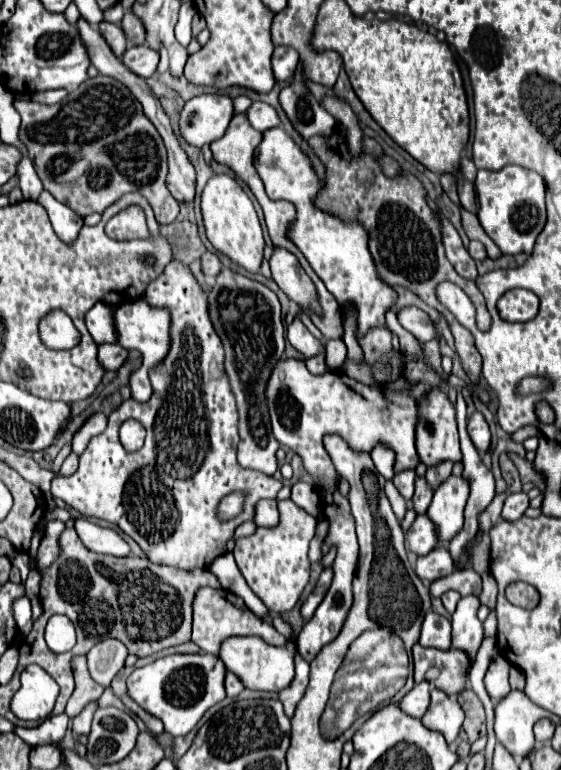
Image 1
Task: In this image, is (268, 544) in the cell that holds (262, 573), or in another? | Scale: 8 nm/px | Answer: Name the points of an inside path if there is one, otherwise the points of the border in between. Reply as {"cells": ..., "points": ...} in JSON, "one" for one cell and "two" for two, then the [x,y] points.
{"cells":"one","points":[[267,559]]}

